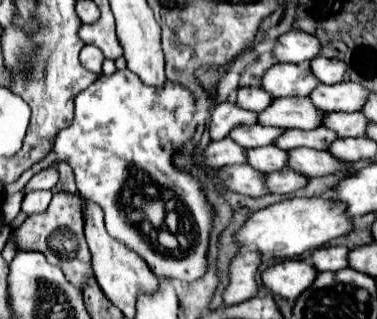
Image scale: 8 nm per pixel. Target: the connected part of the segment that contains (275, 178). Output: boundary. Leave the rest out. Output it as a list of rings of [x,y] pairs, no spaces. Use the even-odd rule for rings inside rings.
[[[283,168],[267,176],[267,186],[271,188],[271,194],[289,194],[303,188],[307,182],[309,182],[307,176],[301,176],[291,168]]]

